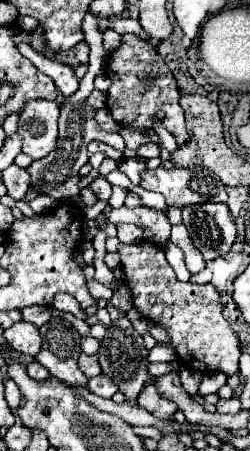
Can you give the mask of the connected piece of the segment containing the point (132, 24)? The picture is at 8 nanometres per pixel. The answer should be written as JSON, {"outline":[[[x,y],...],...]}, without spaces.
{"outline":[[[115,18],[114,20],[108,20],[108,28],[115,30],[119,34],[135,34],[143,40],[149,40],[150,37],[142,29],[138,19],[127,18]]]}

